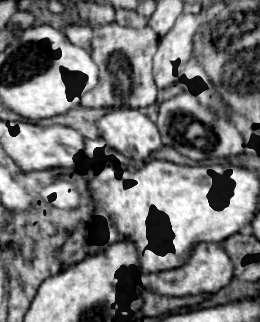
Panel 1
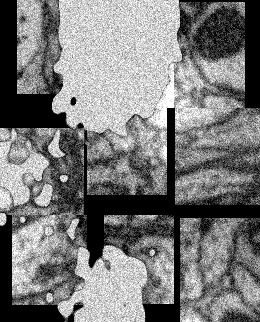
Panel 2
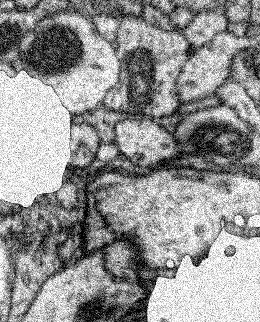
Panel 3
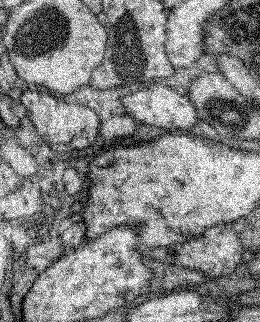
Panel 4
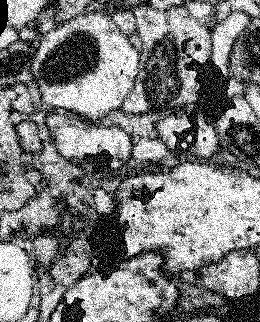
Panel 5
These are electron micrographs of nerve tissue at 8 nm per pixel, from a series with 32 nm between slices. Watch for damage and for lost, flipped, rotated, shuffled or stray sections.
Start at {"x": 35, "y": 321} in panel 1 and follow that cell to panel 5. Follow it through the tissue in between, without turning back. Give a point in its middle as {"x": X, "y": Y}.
{"x": 116, "y": 301}

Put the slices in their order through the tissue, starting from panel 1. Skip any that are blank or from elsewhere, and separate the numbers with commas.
1, 3, 2, 4, 5

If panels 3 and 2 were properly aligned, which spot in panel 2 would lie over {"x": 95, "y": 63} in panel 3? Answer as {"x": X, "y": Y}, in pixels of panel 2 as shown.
{"x": 15, "y": 157}

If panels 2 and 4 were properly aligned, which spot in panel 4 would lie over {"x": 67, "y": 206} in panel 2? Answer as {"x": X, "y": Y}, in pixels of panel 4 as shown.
{"x": 133, "y": 86}

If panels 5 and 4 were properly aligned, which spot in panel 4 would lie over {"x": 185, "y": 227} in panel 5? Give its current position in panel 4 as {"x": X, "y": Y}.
{"x": 162, "y": 200}

